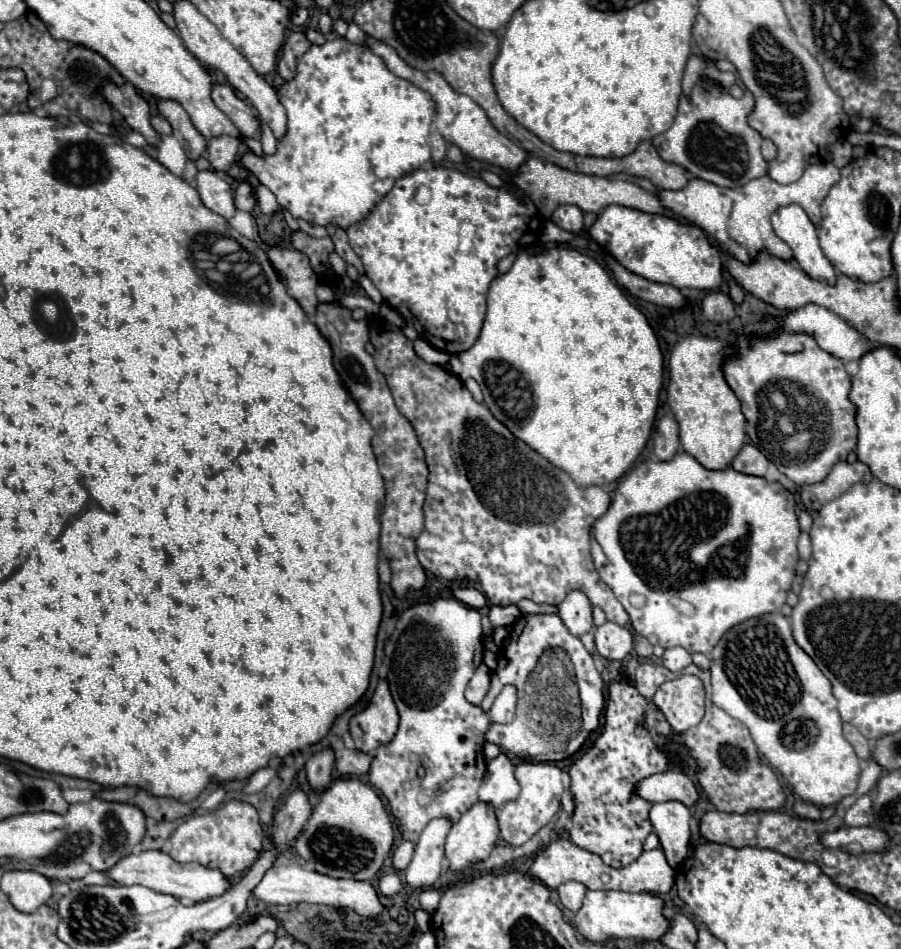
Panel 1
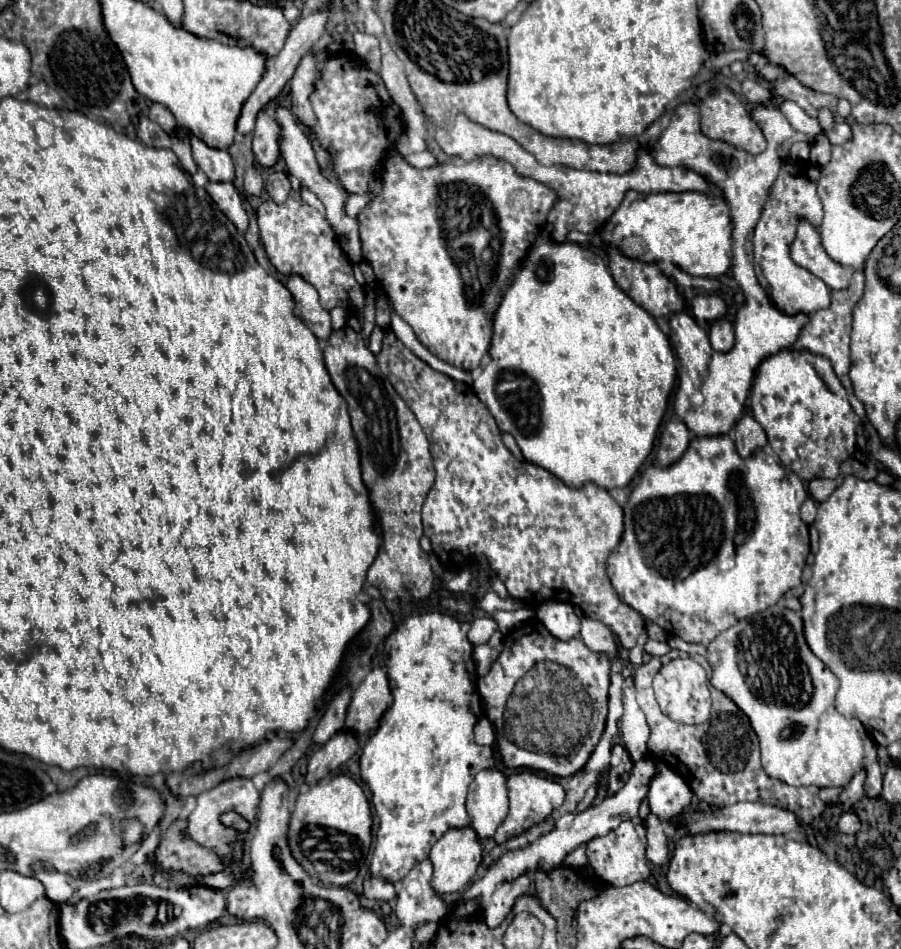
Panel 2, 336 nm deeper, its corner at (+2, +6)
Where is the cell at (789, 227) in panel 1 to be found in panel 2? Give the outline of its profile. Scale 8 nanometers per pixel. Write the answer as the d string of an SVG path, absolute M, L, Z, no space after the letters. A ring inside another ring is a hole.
M804 218L798 220L798 230L790 248L790 256L798 266L810 270L814 276L826 282L830 290L848 288L850 272L824 252L818 230L812 224L808 224Z

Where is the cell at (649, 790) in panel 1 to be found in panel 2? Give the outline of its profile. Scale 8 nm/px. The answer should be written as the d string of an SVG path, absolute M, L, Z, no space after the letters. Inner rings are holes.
M638 760L634 762L634 768L630 772L630 778L628 782L624 784L624 788L620 788L616 794L604 798L600 804L592 804L590 808L586 808L584 812L578 812L574 816L574 822L568 826L568 828L554 828L552 832L540 836L536 842L528 844L526 848L522 850L514 850L514 852L508 852L504 854L494 866L488 868L486 876L476 880L466 892L464 892L464 898L460 902L460 906L456 908L456 916L470 916L474 912L476 906L486 906L490 894L494 892L494 888L504 882L504 880L512 880L520 874L530 874L530 872L536 872L538 868L540 870L552 870L556 866L560 866L566 858L568 852L572 852L574 848L586 844L588 840L592 838L598 838L598 836L606 836L608 832L612 832L620 822L624 820L632 820L632 822L640 822L638 818L638 808L642 804L642 800L646 798L648 794L648 784L652 782L652 778L656 776L656 764L652 760Z

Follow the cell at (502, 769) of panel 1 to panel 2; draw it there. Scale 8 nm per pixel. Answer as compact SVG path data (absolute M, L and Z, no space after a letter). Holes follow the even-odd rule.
M480 770L468 790L466 800L472 826L480 838L494 836L508 814L506 776L500 770Z

